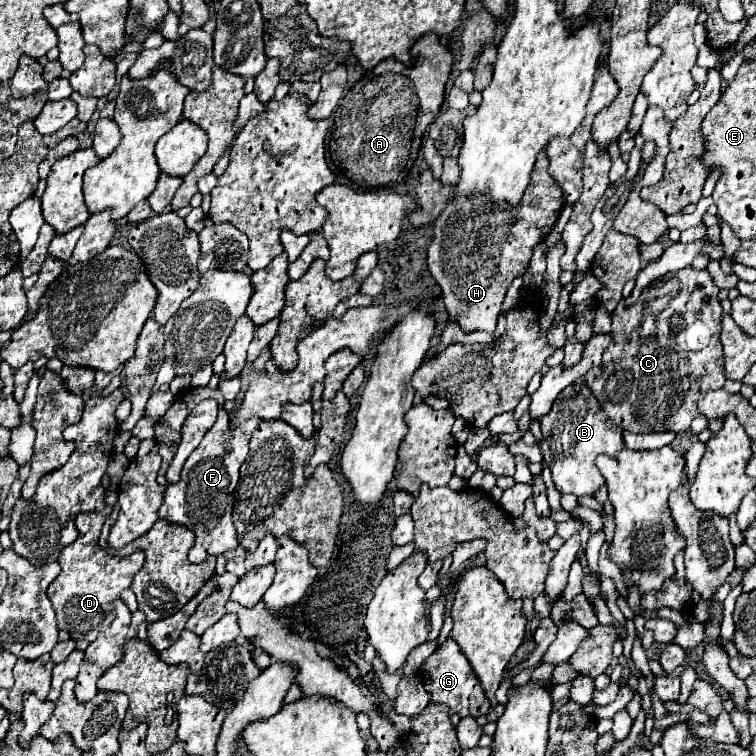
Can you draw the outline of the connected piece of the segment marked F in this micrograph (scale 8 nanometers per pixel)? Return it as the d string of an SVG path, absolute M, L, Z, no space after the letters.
M219 408L215 426L211 426L211 430L203 436L199 448L195 448L185 462L185 466L181 470L179 488L165 490L165 498L159 508L159 516L173 524L183 524L193 530L195 544L189 552L189 560L195 564L203 562L211 554L217 556L217 554L223 554L223 552L239 546L237 530L231 520L233 492L235 492L235 486L239 480L239 466L247 458L251 434L259 424L261 424L261 420L251 418L233 430L227 412L223 408Z

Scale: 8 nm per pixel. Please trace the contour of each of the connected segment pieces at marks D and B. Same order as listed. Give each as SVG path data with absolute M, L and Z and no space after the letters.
M103 512L77 514L75 526L79 530L79 538L61 550L61 574L47 588L47 596L57 614L57 628L69 632L75 642L93 642L101 628L107 628L113 622L113 600L131 586L133 576L145 562L145 554L141 550L131 556L111 556L99 546L99 532L105 518L107 516Z
M567 386L557 400L549 414L545 414L539 422L543 438L539 440L539 448L543 454L543 462L551 470L551 478L555 488L561 494L575 494L581 496L595 496L595 492L605 484L599 468L595 466L595 458L599 454L617 456L623 444L623 428L613 424L601 410L595 396L585 386Z

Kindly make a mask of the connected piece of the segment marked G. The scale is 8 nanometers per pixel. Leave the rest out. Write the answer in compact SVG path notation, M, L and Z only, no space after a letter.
M447 640L445 644L437 646L437 650L423 662L423 684L425 690L431 694L433 702L441 702L447 704L451 708L451 712L459 714L461 718L465 716L485 716L489 712L489 700L485 698L485 692L477 680L477 676L473 674L467 658L463 656L463 652L459 650L459 646L453 640Z

